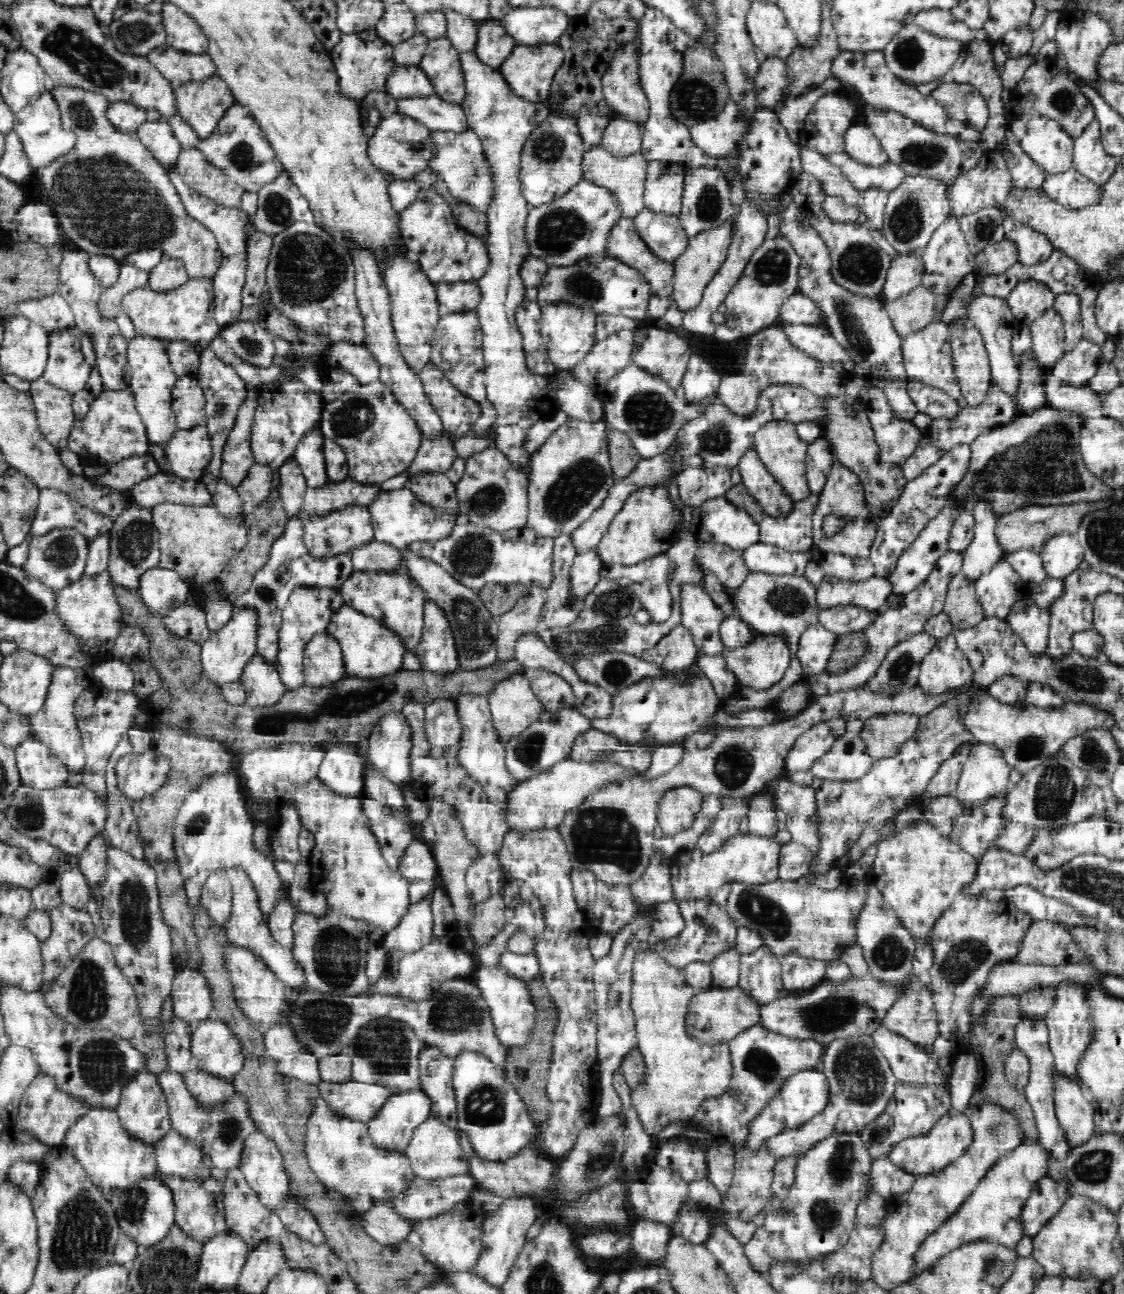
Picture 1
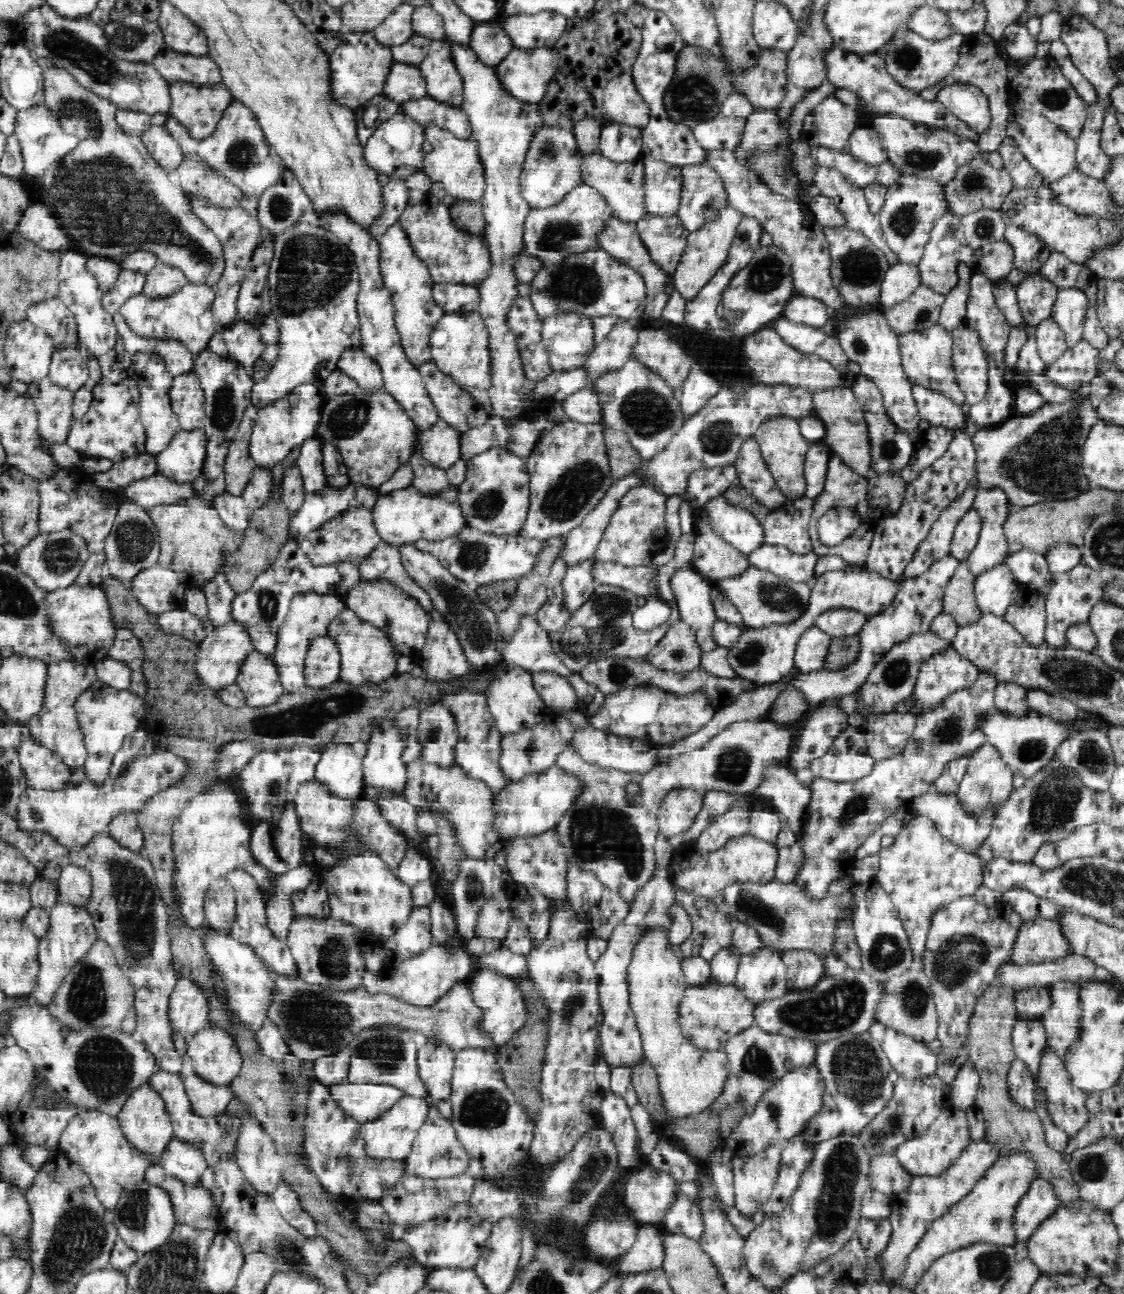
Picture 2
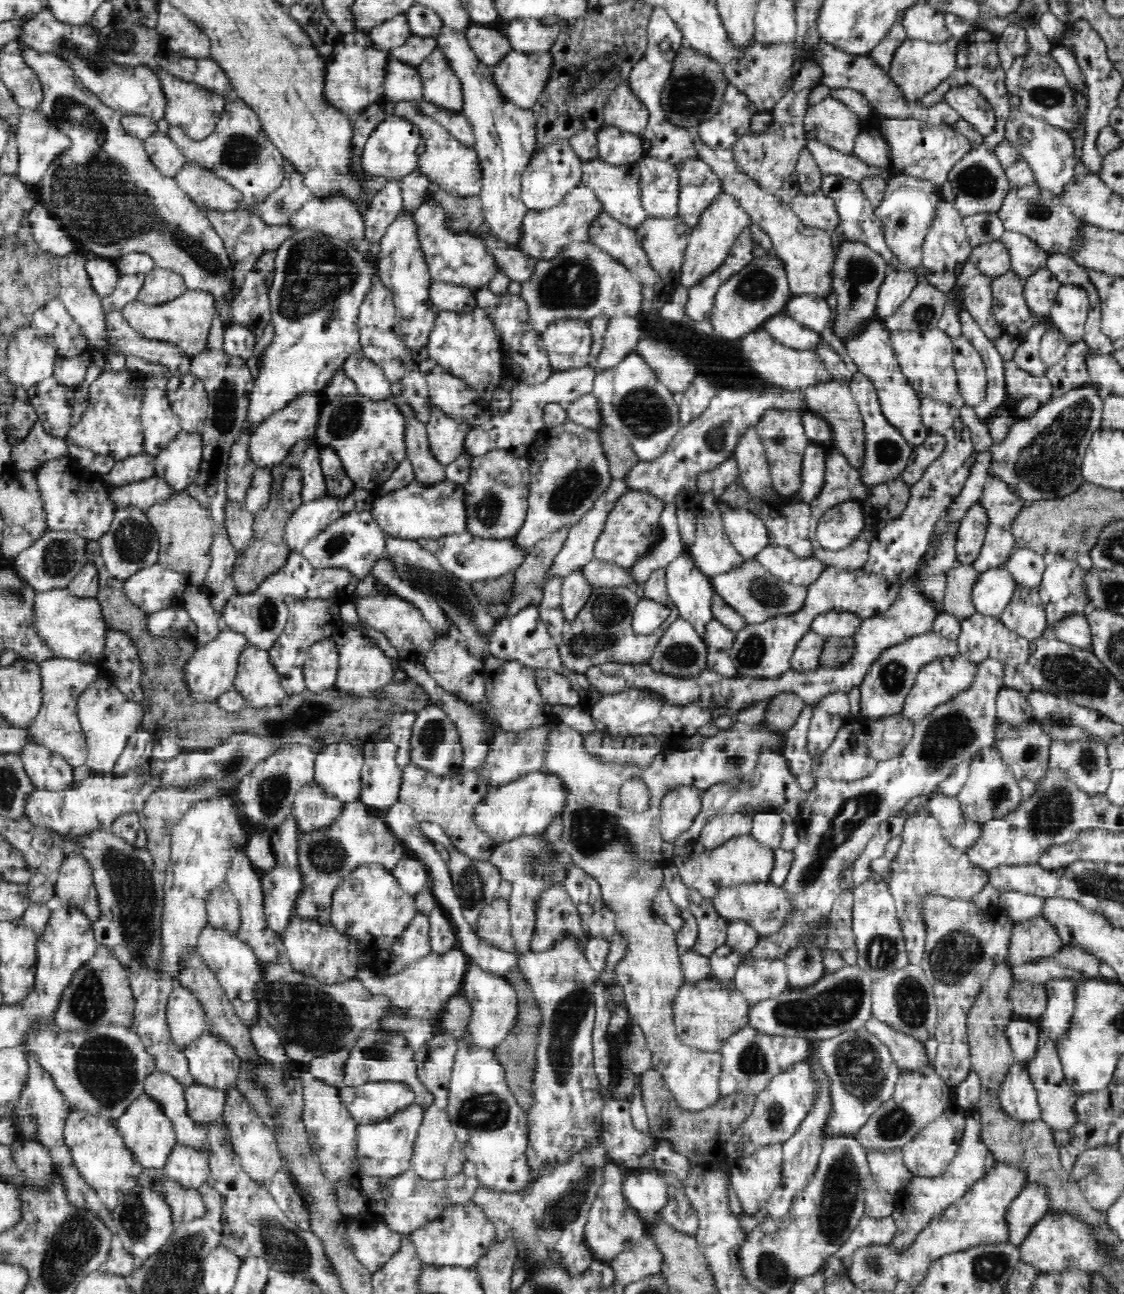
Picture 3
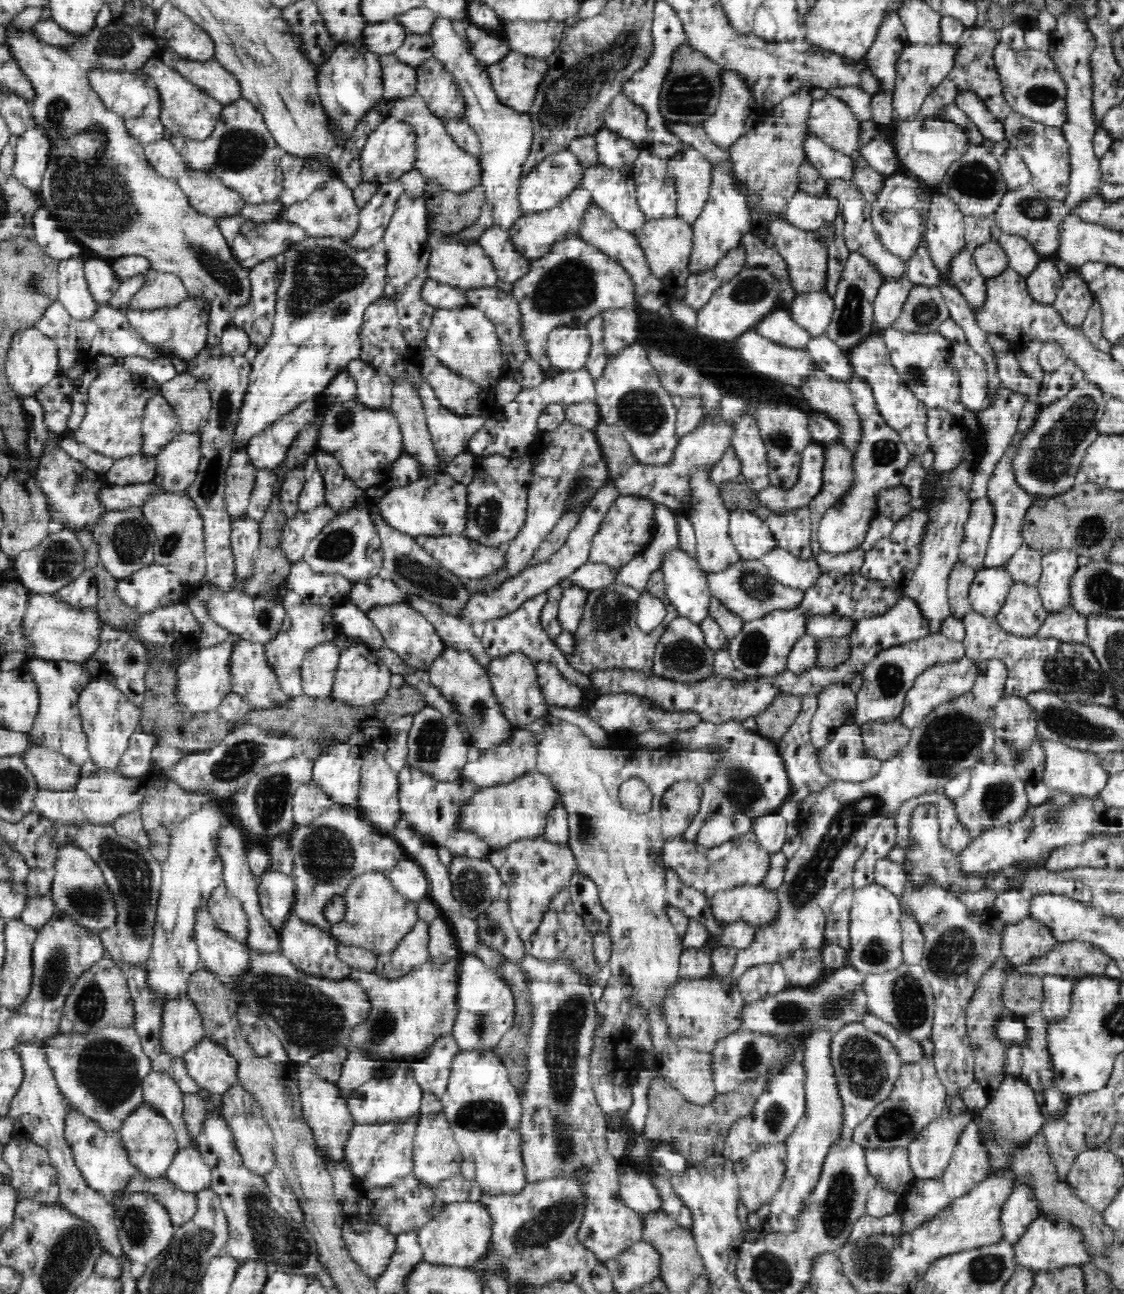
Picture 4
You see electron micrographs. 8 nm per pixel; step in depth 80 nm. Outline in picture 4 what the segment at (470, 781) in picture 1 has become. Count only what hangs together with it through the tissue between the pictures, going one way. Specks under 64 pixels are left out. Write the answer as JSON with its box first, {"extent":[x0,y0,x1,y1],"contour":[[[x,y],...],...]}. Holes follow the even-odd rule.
{"extent":[397,766,492,860],"contour":[[[410,766],[397,772],[397,783],[401,820],[418,836],[434,842],[436,846],[447,848],[455,858],[471,857],[484,860],[489,858],[492,851],[479,836],[455,829],[460,807],[479,790],[477,786],[462,781],[460,777],[454,782],[438,782],[429,774]]]}

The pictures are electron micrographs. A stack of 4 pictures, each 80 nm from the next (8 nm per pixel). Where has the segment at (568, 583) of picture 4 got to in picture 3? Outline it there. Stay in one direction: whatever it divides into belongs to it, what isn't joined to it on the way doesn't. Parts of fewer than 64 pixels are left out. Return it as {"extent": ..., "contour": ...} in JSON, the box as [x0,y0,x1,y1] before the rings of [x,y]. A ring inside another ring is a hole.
{"extent":[579,558,634,590],"contour":[[[593,558],[579,571],[582,573],[584,581],[588,583],[588,587],[592,587],[593,590],[595,588],[612,589],[616,586],[634,586],[632,579],[630,579],[629,569],[620,568],[614,563]]]}

